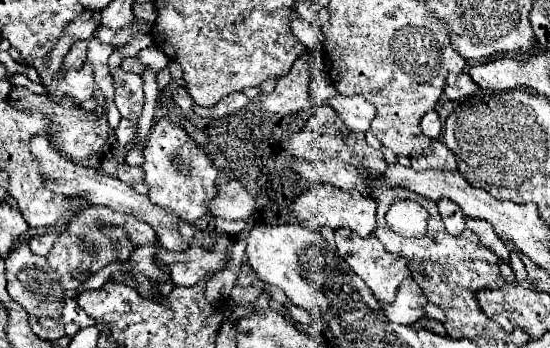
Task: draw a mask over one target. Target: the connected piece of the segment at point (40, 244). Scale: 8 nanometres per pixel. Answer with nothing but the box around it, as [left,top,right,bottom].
[27,234,55,256]

